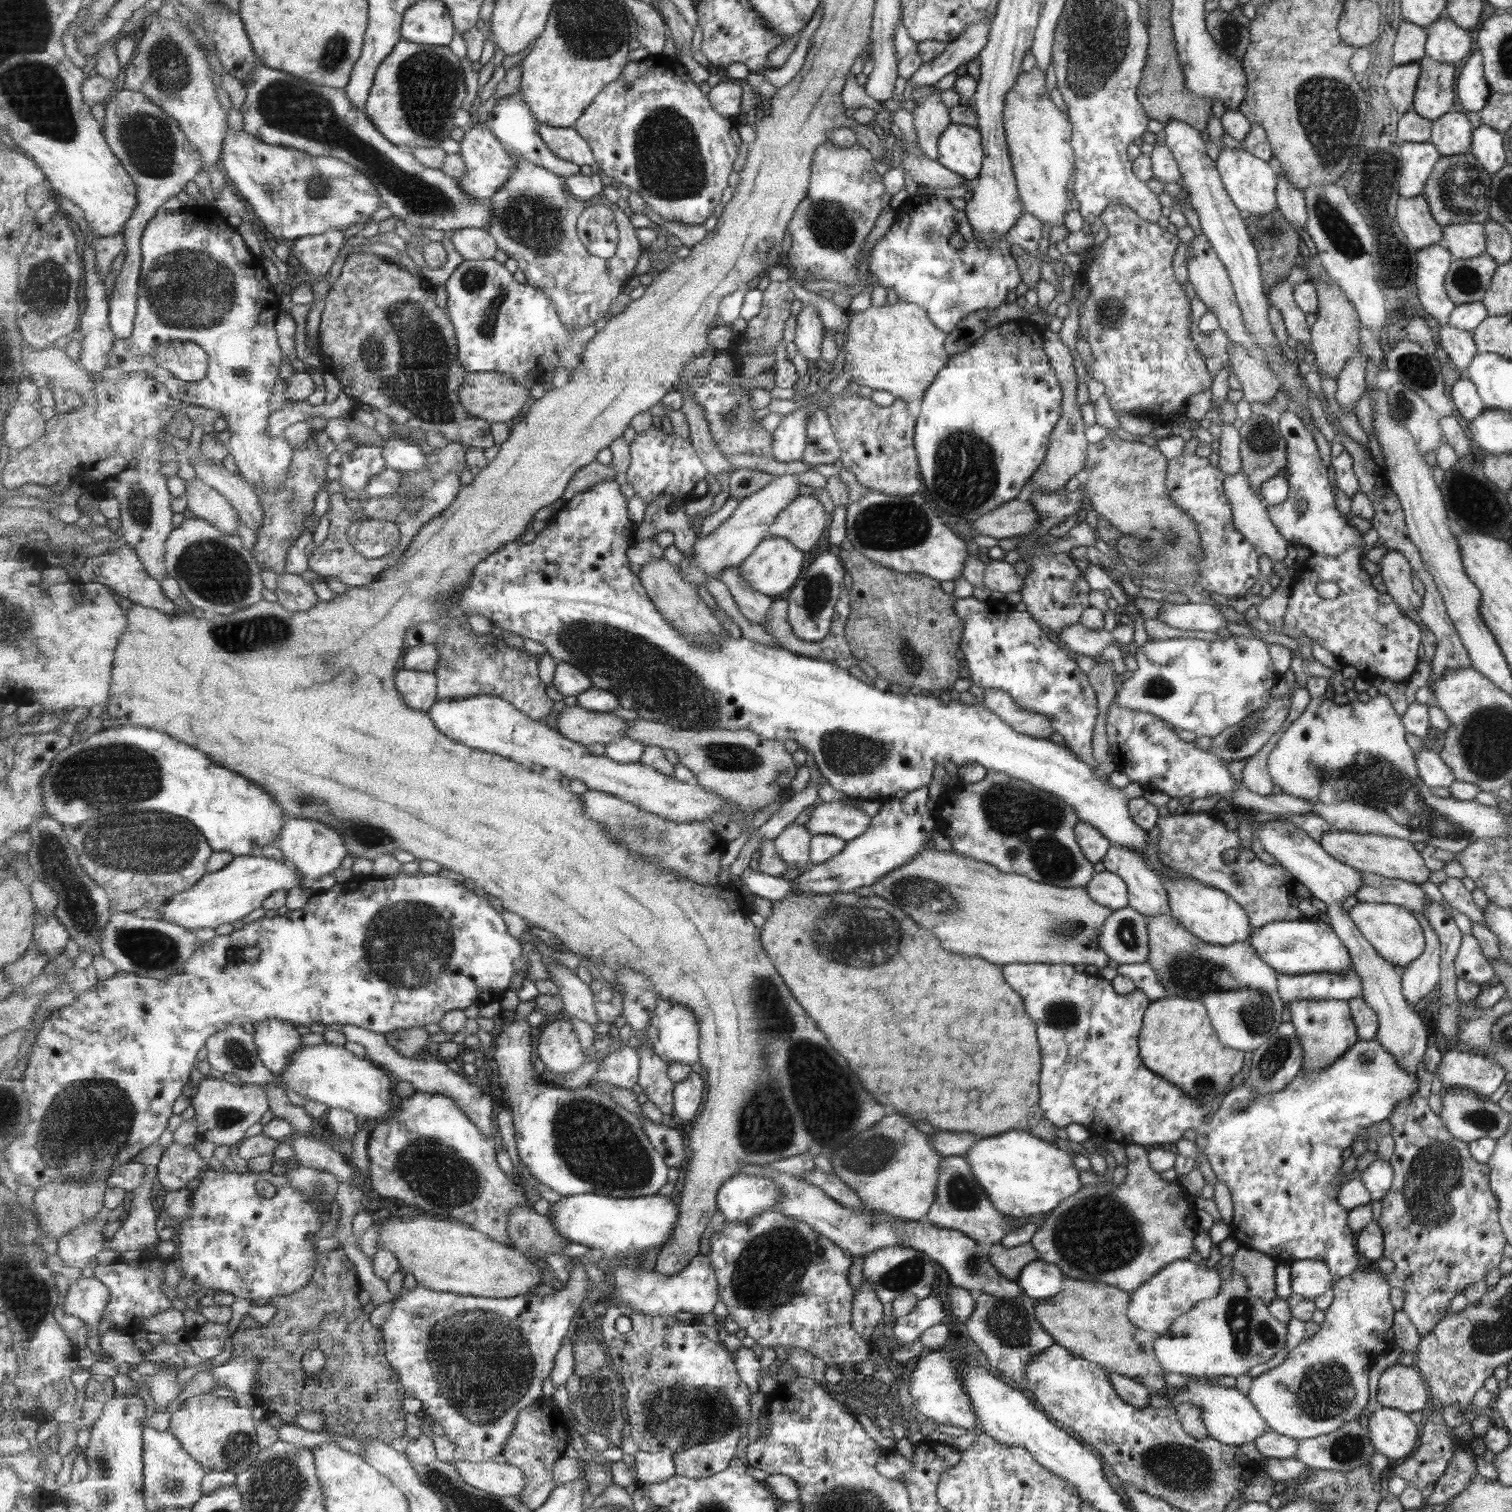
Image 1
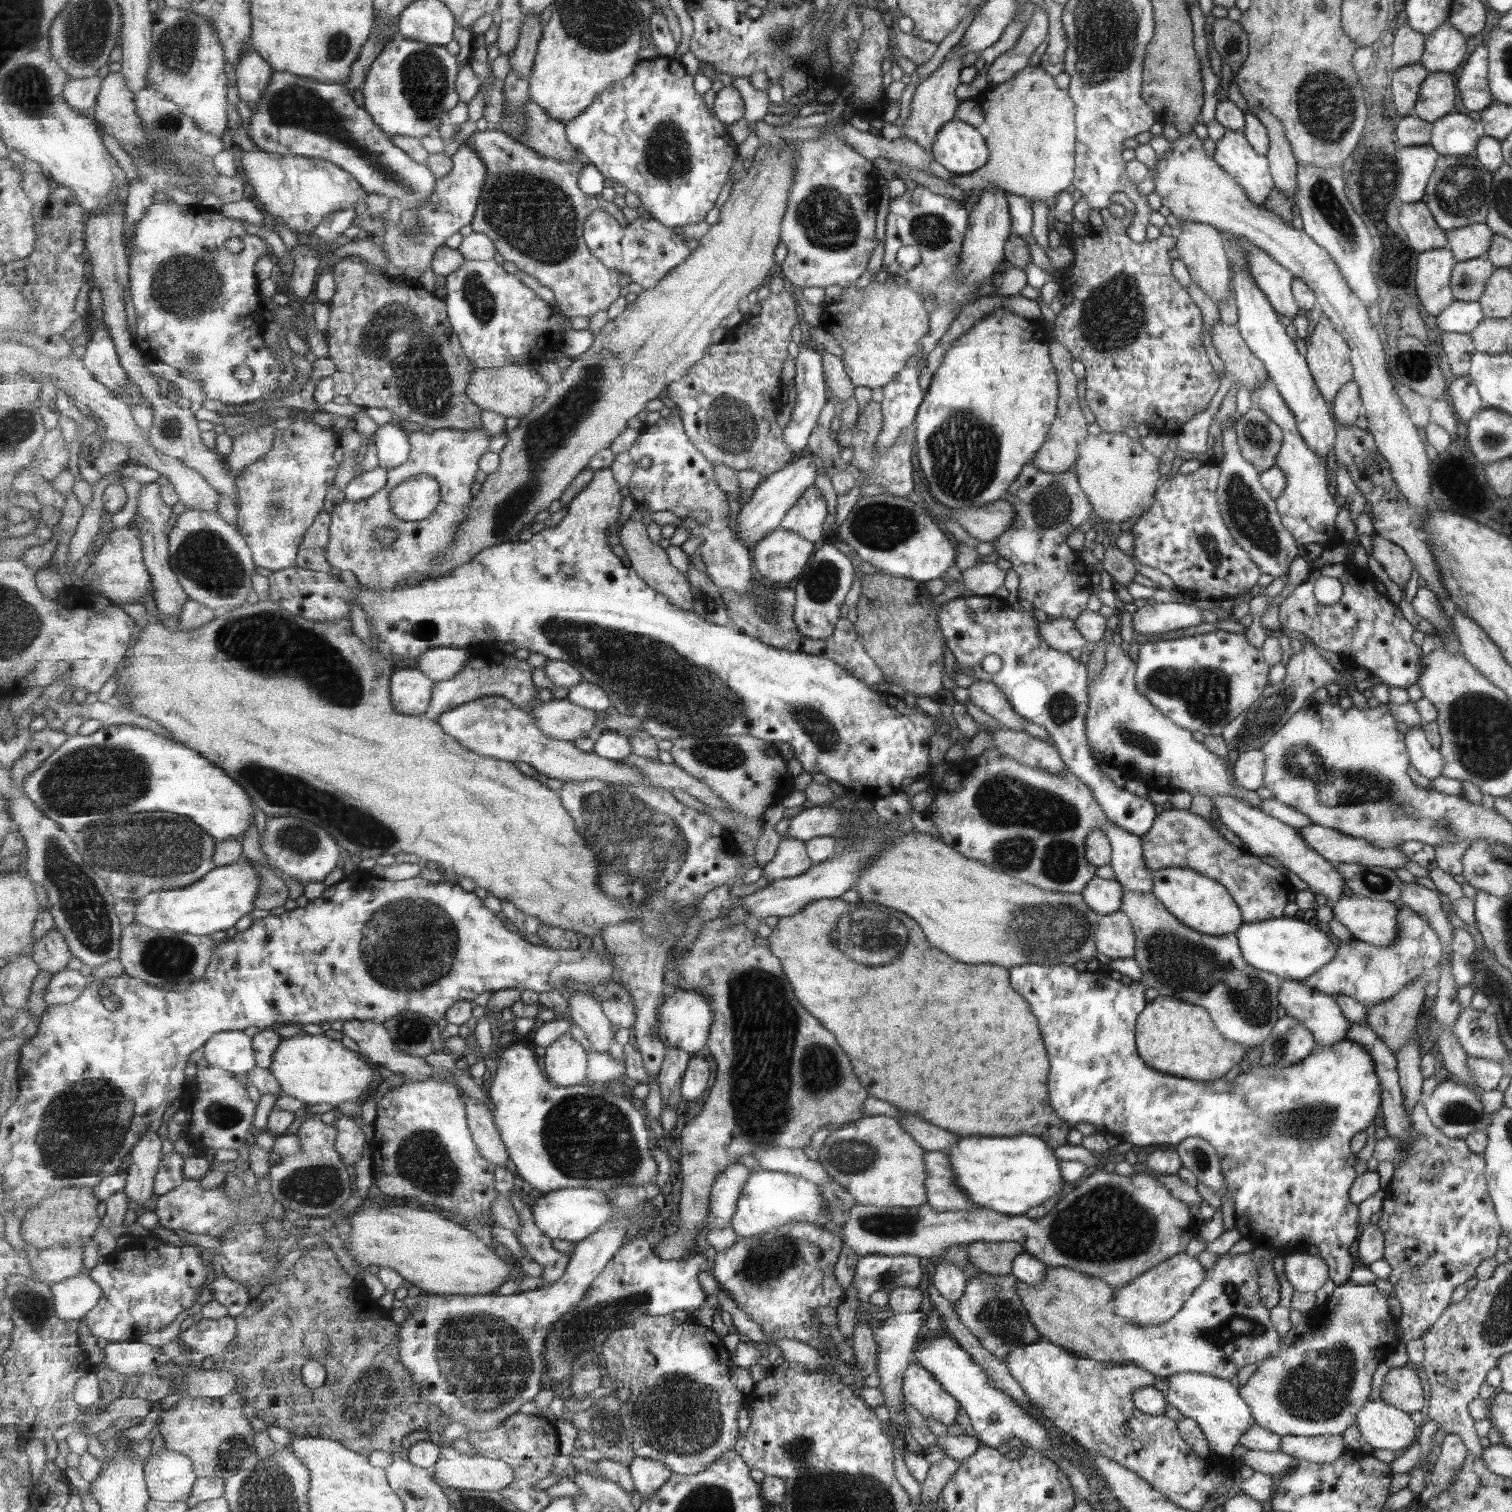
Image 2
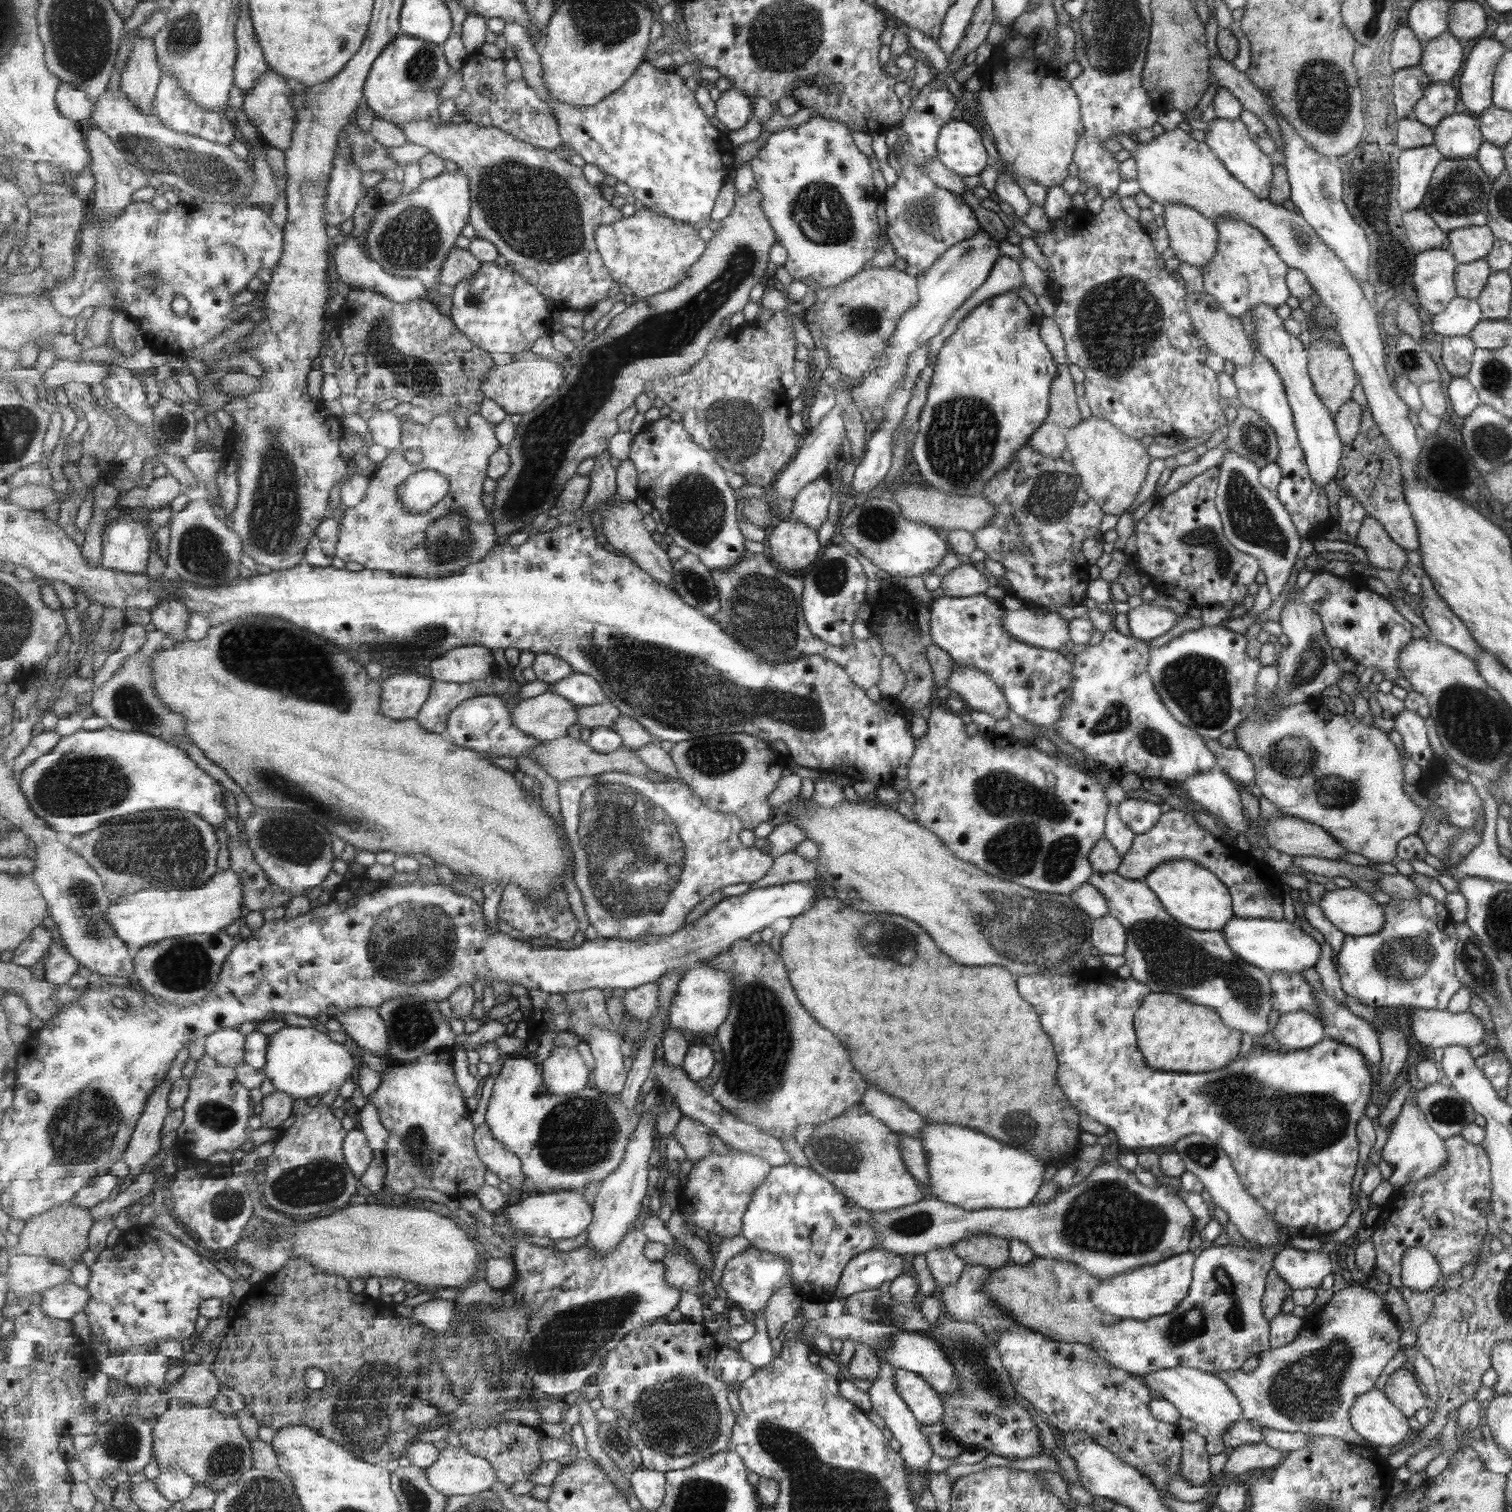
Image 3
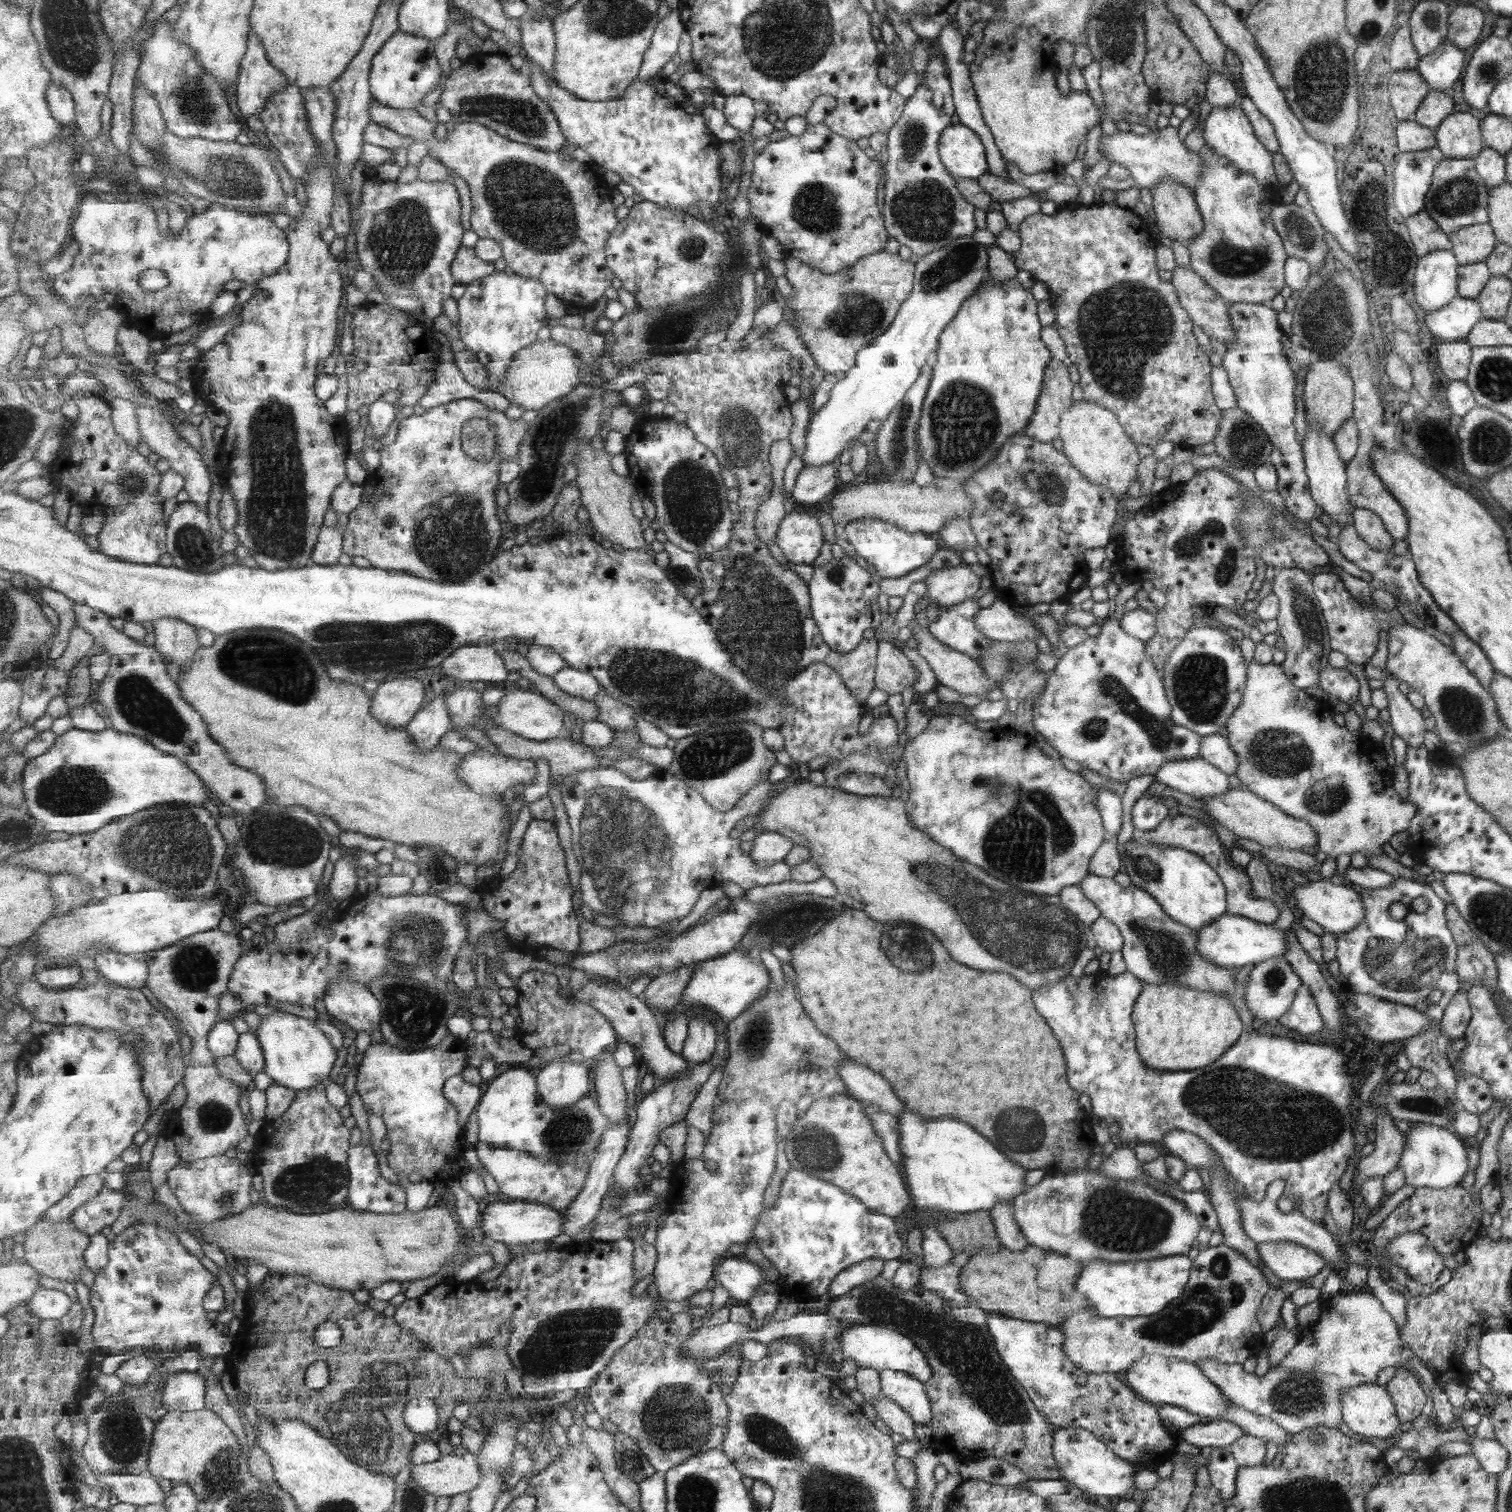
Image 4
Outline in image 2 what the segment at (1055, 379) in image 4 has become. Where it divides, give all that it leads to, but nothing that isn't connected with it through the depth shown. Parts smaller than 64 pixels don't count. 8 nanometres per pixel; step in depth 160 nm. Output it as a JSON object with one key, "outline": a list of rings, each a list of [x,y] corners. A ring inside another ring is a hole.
{"outline":[[[1049,341],[1050,346],[1050,360],[1055,367],[1057,373],[1058,385],[1058,402],[1057,414],[1054,416],[1053,422],[1050,424],[1046,432],[1046,439],[1042,442],[1042,446],[1038,448],[1034,454],[1034,458],[1030,460],[1033,468],[1038,468],[1041,472],[1053,472],[1053,474],[1063,474],[1067,472],[1071,462],[1076,459],[1077,446],[1085,438],[1085,424],[1081,410],[1077,406],[1077,392],[1075,392],[1075,376],[1069,370],[1071,364],[1071,354],[1063,348],[1062,344],[1056,341]]]}

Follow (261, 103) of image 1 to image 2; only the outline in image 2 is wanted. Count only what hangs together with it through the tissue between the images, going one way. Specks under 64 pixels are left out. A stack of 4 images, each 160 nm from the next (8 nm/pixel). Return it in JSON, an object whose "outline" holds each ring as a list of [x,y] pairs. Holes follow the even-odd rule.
{"outline":[[[275,71],[270,88],[266,90],[258,108],[253,110],[249,132],[254,144],[265,152],[307,156],[339,165],[358,180],[367,194],[390,198],[391,203],[401,203],[404,210],[421,208],[435,194],[437,188],[438,179],[435,179],[432,170],[395,146],[389,135],[374,121],[371,113],[363,106],[355,104],[355,100],[342,84],[323,83],[290,72]]]}

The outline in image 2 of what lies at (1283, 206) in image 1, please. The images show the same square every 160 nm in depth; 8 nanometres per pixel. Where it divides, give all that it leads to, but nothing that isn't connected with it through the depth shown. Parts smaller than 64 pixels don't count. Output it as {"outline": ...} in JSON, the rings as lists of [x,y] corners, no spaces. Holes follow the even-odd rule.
{"outline":[[[1255,107],[1253,112],[1265,125],[1266,135],[1269,137],[1269,150],[1266,157],[1270,160],[1270,175],[1273,177],[1275,188],[1288,199],[1293,200],[1295,184],[1297,184],[1297,160],[1285,138],[1284,128],[1267,109]]]}

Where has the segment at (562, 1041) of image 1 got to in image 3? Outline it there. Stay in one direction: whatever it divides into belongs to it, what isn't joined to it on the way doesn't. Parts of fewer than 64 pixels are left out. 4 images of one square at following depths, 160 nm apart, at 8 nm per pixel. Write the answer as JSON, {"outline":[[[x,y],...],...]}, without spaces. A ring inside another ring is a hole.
{"outline":[[[555,1047],[541,1066],[544,1083],[559,1096],[583,1090],[593,1072],[576,1047]]]}

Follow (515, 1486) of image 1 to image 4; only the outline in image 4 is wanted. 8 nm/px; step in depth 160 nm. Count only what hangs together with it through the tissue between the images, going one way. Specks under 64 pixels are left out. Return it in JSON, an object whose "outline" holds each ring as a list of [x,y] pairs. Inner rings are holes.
{"outline":[[[462,1444],[454,1447],[451,1454],[443,1455],[437,1462],[429,1464],[412,1464],[411,1477],[422,1486],[429,1494],[436,1497],[452,1497],[462,1492],[474,1490],[482,1481],[482,1472],[478,1463],[478,1457],[469,1452]]]}

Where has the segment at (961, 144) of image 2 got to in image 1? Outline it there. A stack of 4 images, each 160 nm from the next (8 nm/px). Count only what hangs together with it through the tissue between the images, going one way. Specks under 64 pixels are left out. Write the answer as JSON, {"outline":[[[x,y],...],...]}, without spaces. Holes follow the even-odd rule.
{"outline":[[[950,122],[939,135],[936,149],[936,161],[943,168],[974,183],[985,153],[982,144],[979,144],[977,130]]]}

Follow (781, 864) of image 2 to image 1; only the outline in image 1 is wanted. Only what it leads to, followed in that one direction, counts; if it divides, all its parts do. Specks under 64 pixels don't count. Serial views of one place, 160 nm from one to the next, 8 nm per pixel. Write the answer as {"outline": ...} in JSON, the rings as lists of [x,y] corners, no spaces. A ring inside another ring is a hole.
{"outline":[[[791,823],[785,826],[774,843],[788,869],[805,868],[810,862],[810,834],[803,825]]]}

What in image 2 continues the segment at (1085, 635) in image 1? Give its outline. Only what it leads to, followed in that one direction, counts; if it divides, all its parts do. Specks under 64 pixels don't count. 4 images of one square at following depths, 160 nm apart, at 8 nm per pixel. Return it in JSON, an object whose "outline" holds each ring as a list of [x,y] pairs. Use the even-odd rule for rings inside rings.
{"outline":[[[1050,619],[1037,622],[1038,635],[1045,643],[1058,652],[1081,649],[1086,640],[1075,630],[1074,621],[1069,619]]]}

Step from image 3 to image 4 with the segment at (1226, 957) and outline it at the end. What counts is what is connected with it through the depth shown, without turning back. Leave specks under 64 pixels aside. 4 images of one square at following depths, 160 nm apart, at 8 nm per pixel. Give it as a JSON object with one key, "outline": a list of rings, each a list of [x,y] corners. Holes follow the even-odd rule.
{"outline":[[[1088,874],[1078,884],[1086,897],[1099,909],[1101,916],[1117,927],[1122,937],[1120,948],[1126,971],[1134,974],[1142,983],[1175,983],[1200,991],[1213,991],[1233,996],[1235,970],[1225,970],[1205,960],[1197,949],[1197,932],[1171,920],[1161,905],[1143,889],[1130,883],[1125,888],[1112,878]]]}

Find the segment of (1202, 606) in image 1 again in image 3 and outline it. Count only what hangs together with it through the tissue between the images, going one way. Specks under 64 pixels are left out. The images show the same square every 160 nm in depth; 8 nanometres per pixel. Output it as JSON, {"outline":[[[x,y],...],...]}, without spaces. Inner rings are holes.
{"outline":[[[1143,603],[1126,612],[1132,637],[1149,642],[1167,632],[1178,617],[1171,610]]]}

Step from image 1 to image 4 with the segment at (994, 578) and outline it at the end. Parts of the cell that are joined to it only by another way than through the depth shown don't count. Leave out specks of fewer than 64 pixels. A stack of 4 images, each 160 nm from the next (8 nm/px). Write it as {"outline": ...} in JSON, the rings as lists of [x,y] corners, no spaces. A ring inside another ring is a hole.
{"outline":[[[962,564],[941,570],[931,571],[923,580],[925,583],[924,598],[930,598],[937,606],[954,606],[971,599],[979,590],[979,580],[969,567]]]}

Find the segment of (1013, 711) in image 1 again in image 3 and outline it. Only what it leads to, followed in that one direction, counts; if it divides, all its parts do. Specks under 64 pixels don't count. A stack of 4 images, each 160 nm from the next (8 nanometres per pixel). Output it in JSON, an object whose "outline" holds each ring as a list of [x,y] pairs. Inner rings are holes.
{"outline":[[[953,663],[945,687],[973,711],[988,712],[995,720],[1007,718],[1009,708],[1001,690],[977,668]]]}

